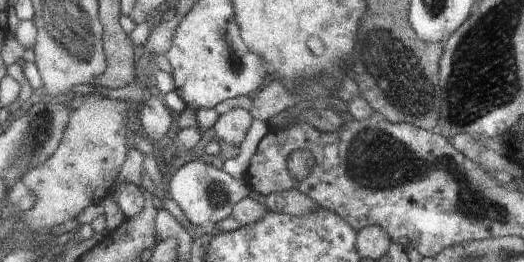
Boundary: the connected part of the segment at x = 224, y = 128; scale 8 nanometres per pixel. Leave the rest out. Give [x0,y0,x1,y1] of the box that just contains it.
[214,105,253,146]

